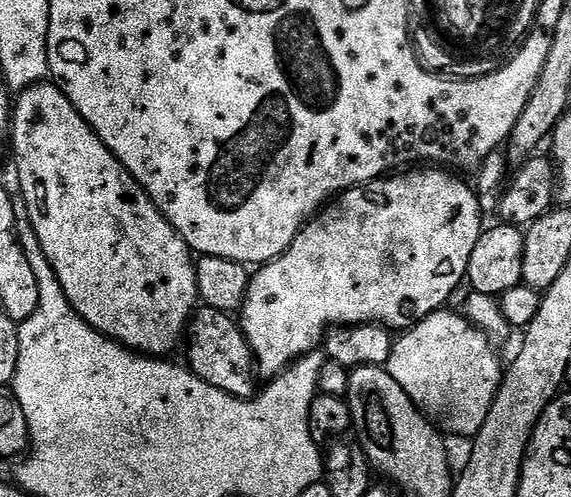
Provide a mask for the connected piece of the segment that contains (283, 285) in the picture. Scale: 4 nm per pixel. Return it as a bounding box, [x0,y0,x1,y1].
[237,169,485,381]

